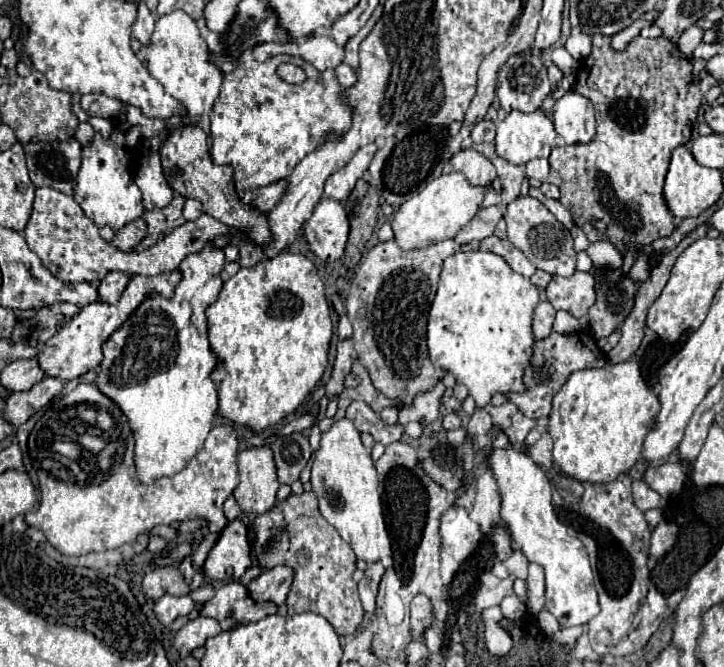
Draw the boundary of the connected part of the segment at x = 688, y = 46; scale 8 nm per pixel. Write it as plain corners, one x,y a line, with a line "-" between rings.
693,25
681,34
681,38
679,38
679,42
677,42
677,48
679,48
687,58
693,58
693,50
701,44
703,35
704,30

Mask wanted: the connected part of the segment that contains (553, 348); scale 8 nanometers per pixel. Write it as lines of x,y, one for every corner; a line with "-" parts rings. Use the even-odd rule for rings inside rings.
551,334
545,340
539,340
533,344
533,360
531,366
525,370
525,386
527,390
521,394
507,394
511,402
517,404
517,408
527,418
547,418
551,412
553,396
559,392
559,388
567,382
567,378
583,368
603,368
605,358
601,350
597,348
593,336
589,334

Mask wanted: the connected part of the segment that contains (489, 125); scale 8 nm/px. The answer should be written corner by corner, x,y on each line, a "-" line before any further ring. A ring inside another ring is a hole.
481,120
479,124
475,124
475,128
471,132
471,140
475,144
493,142
495,140
495,124
491,120

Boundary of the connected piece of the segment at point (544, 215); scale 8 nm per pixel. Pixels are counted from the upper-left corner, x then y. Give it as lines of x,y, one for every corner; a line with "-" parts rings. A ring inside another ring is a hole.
519,196
511,204
507,204
503,218
507,222
507,238
511,240
511,244
515,244
539,270
557,276
571,276
575,272
573,238
569,230
545,208
543,202
531,196

